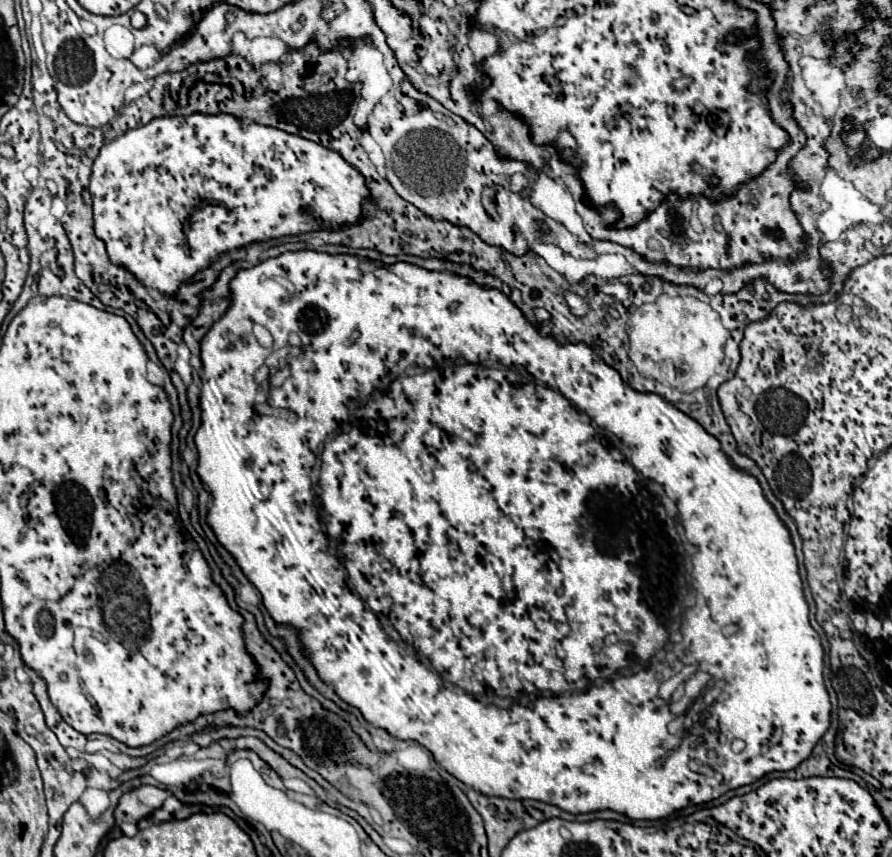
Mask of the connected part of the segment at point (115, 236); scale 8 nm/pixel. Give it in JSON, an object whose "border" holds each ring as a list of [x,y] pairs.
{"border":[[[189,115],[189,117],[159,117],[153,119],[145,127],[137,127],[127,131],[125,135],[113,139],[109,145],[105,145],[95,163],[93,163],[93,177],[89,185],[91,197],[93,197],[93,215],[95,215],[95,233],[99,239],[105,241],[109,259],[117,265],[127,267],[135,277],[149,289],[157,289],[165,295],[175,293],[181,281],[191,279],[197,271],[211,265],[211,261],[221,255],[223,251],[231,251],[237,247],[245,247],[253,241],[267,241],[283,235],[297,235],[307,233],[313,229],[341,229],[345,223],[353,223],[361,217],[361,205],[365,197],[369,197],[369,189],[365,187],[363,175],[353,169],[339,153],[325,149],[323,145],[317,145],[313,141],[305,141],[303,137],[293,137],[289,133],[281,133],[279,129],[269,129],[263,125],[251,125],[247,131],[239,129],[239,121],[233,115],[217,115],[217,117],[205,117],[205,115]]]}

